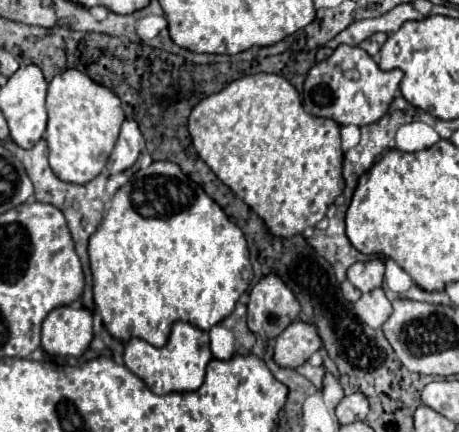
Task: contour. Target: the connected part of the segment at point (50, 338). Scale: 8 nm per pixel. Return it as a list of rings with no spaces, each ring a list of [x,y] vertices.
[[[56,307],[42,325],[42,347],[50,355],[80,357],[92,337],[92,311],[86,307]]]

